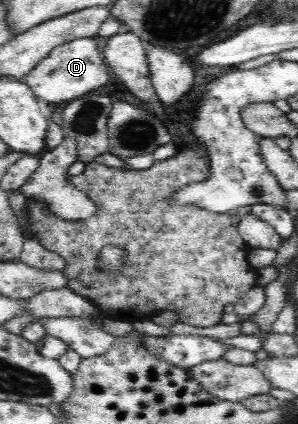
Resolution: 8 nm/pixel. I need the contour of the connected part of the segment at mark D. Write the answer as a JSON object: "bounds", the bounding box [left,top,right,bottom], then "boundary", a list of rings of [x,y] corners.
{"bounds":[23,37,109,106],"boundary":[[[85,37],[58,45],[27,73],[23,81],[44,106],[67,104],[109,81],[109,67],[104,64],[106,61],[101,48],[102,42],[97,37]]]}

